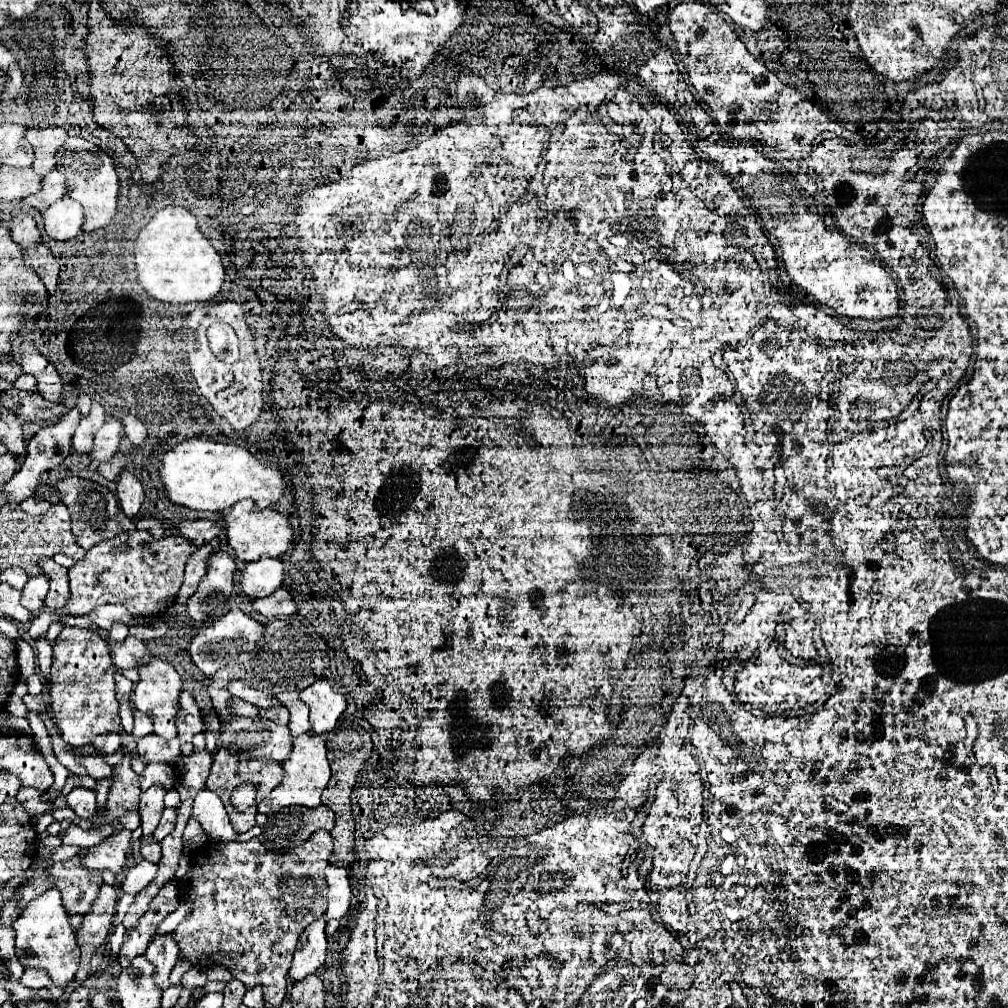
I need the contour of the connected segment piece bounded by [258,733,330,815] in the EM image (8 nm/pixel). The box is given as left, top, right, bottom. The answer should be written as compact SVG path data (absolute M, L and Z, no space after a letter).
M306 733L306 735L300 735L294 739L294 751L284 761L284 779L264 801L258 803L260 813L270 815L270 813L276 813L278 809L290 807L290 805L302 805L302 807L320 805L322 791L330 779L330 765L326 759L326 741L328 741L326 733L320 733L320 735Z

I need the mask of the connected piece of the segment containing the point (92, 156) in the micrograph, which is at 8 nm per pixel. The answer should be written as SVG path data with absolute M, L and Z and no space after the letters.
M70 135L68 141L62 145L62 149L58 151L58 165L56 169L60 173L66 175L66 185L68 185L68 195L78 201L84 207L84 231L96 231L106 227L112 217L116 215L118 209L118 195L120 195L120 175L116 171L116 165L112 161L112 157L102 151L100 147L96 147L94 143L90 143L88 139Z

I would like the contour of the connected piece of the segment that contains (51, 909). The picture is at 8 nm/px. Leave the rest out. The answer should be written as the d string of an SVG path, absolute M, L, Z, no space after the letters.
M48 889L44 895L30 901L12 927L16 931L16 957L22 967L44 969L58 987L66 987L74 981L74 973L80 965L80 949L76 943L76 931L68 921L68 913L62 907L58 889Z

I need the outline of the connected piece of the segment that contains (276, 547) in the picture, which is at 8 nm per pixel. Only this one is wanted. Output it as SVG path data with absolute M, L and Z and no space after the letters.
M244 499L224 511L224 527L230 547L242 561L258 561L262 555L280 557L294 541L294 529L286 515L278 513L276 509L256 509L252 501Z

